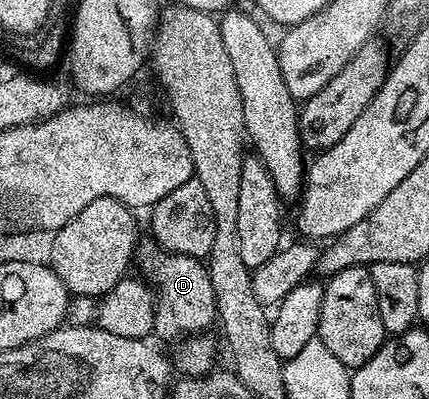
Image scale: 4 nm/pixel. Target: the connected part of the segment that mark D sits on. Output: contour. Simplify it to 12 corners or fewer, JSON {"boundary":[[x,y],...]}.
{"boundary":[[198,258],[152,260],[154,333],[199,336],[216,325],[213,280]]}

